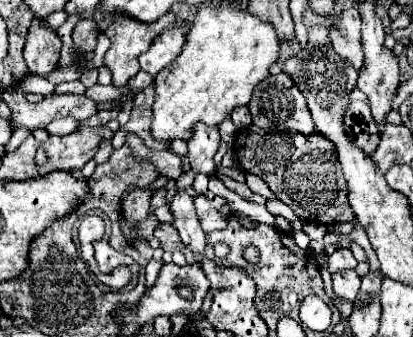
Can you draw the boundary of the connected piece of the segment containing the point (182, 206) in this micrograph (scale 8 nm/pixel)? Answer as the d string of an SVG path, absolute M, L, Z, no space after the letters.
M184 190L176 192L176 196L170 200L170 212L174 216L172 226L180 232L184 246L190 248L196 254L196 258L200 258L200 252L204 252L204 246L206 246L206 240L204 240L206 234L198 224L192 196Z

